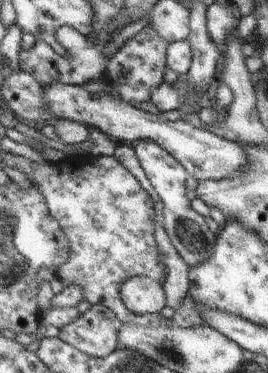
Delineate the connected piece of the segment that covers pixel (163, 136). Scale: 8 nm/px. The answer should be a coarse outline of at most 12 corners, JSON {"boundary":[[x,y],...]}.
{"boundary":[[80,86],[46,90],[58,118],[164,146],[194,180],[242,168],[238,144]]}

